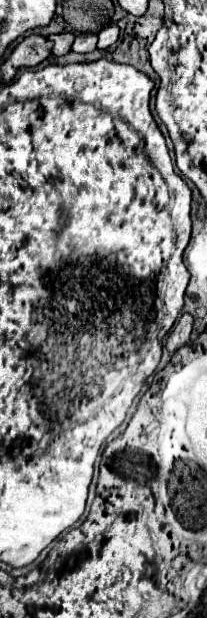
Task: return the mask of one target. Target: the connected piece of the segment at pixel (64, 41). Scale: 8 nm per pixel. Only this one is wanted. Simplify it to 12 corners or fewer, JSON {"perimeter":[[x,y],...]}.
{"perimeter":[[72,33],[50,35],[54,43],[52,53],[56,57],[70,51]]}

